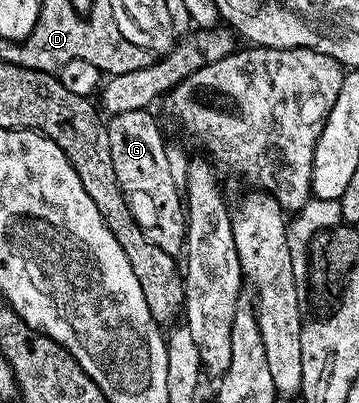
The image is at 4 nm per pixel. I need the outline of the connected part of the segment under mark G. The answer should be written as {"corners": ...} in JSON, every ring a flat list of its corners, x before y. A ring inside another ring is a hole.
{"corners":[[151,110,130,111,128,113,118,113,107,120,108,136,110,137,110,153,114,161,114,173,118,173,120,188,124,191,126,201,132,210,134,221,146,233,158,249,170,253,173,257,179,256,183,252,186,242,186,207,182,202,181,188,174,181,172,170,168,164,168,147,164,139,160,136,160,127,156,124,156,119,152,116]]}

